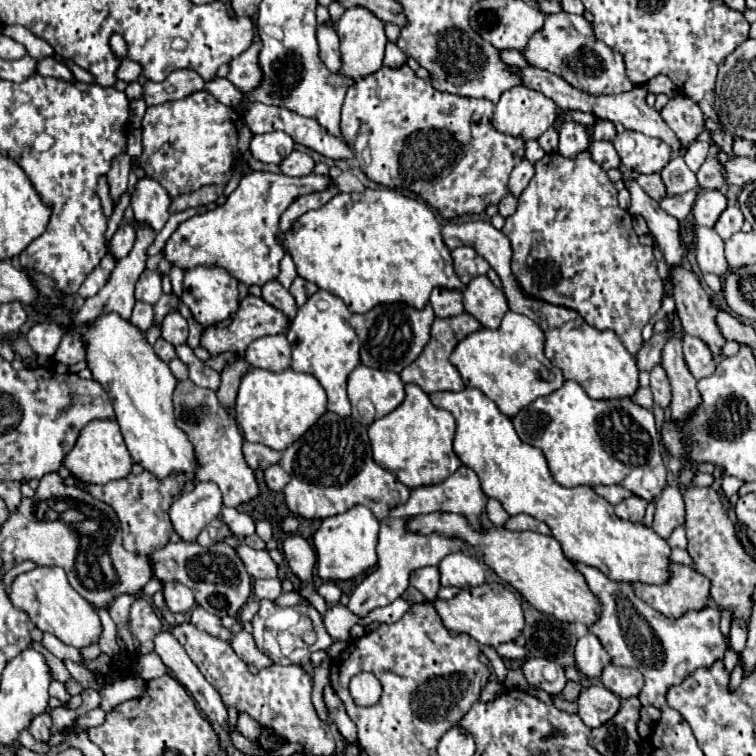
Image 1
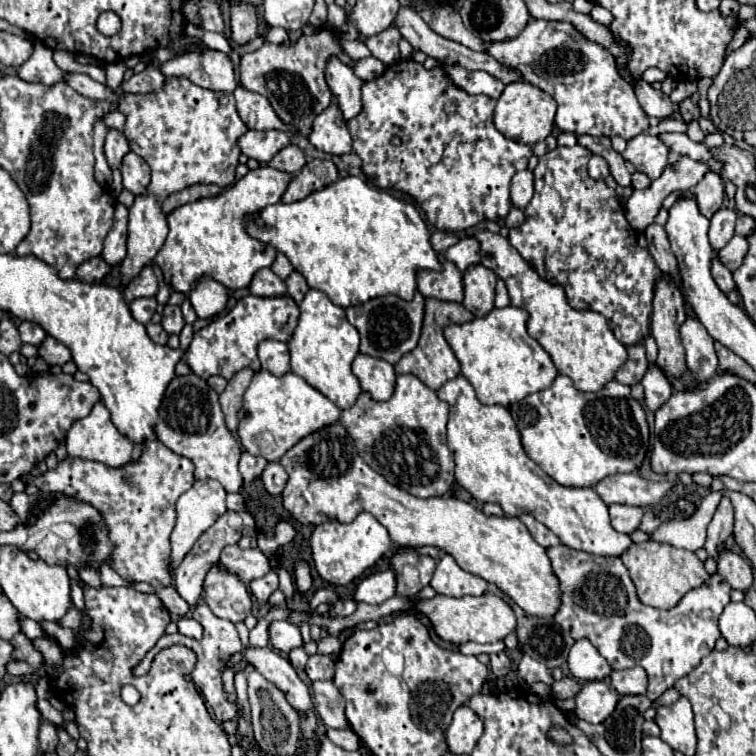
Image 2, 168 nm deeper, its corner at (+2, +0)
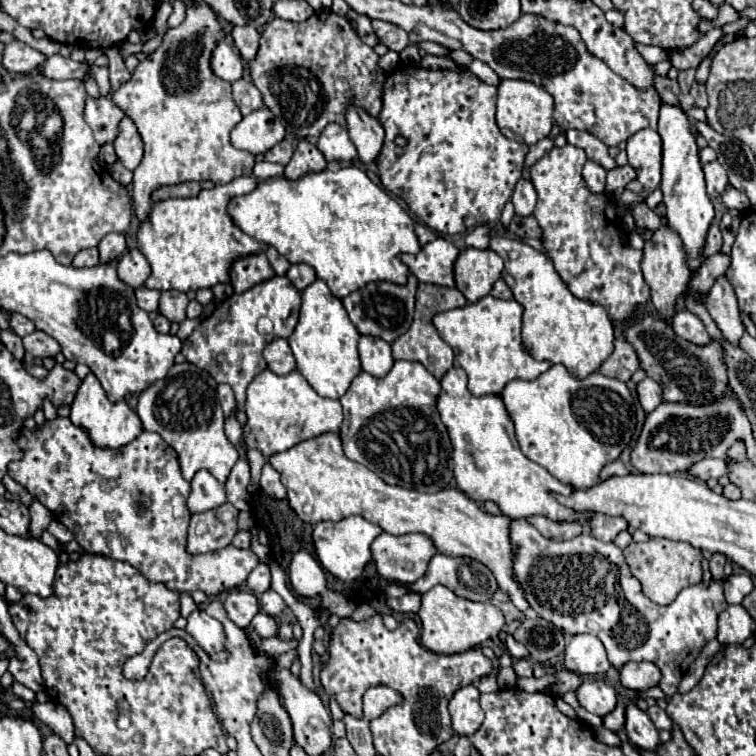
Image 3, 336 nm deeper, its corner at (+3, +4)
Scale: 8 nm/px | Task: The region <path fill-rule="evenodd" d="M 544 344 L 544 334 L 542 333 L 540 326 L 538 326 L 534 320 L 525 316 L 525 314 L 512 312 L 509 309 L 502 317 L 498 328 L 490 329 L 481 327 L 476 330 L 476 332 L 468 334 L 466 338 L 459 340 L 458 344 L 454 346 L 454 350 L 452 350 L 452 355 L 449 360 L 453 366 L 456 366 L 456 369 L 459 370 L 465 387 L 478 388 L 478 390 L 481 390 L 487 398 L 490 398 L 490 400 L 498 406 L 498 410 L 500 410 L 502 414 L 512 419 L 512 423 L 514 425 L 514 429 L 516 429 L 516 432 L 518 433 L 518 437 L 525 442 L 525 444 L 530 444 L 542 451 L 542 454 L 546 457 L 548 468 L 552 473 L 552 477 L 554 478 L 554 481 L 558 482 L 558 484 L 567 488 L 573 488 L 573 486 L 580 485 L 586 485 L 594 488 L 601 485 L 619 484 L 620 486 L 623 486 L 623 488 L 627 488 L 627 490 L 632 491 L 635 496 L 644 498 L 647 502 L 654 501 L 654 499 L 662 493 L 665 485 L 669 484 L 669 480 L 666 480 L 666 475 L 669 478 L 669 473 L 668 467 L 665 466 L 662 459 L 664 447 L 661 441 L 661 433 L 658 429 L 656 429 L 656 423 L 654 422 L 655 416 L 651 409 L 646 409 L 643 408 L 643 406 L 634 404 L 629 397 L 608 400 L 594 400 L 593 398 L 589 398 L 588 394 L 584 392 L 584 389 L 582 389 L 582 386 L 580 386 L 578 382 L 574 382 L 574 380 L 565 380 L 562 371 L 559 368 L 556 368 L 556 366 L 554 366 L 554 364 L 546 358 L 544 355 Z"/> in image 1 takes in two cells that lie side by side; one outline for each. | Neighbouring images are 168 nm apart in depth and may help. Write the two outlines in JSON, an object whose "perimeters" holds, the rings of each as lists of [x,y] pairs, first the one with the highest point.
{"perimeters":[[[[509,309],[498,328],[481,327],[459,340],[449,360],[459,370],[465,387],[481,390],[511,419],[534,399],[552,394],[565,382],[562,371],[544,355],[544,344],[540,326],[525,314]]],[[[565,380],[561,388],[534,399],[511,419],[518,437],[542,451],[554,481],[561,486],[619,484],[651,502],[669,484],[654,417],[651,409],[634,404],[629,397],[594,400],[578,382]]]]}

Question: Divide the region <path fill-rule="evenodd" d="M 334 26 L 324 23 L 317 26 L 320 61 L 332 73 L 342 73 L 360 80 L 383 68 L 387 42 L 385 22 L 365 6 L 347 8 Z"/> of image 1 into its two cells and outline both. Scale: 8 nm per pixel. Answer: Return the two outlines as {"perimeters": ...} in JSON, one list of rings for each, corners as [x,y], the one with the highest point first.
{"perimeters":[[[[365,6],[347,8],[341,17],[335,26],[340,40],[342,75],[356,81],[383,68],[385,47],[389,42],[385,34],[385,22]]],[[[328,23],[317,26],[317,41],[319,44],[320,61],[332,73],[341,73],[342,58],[340,40],[336,26]]]]}

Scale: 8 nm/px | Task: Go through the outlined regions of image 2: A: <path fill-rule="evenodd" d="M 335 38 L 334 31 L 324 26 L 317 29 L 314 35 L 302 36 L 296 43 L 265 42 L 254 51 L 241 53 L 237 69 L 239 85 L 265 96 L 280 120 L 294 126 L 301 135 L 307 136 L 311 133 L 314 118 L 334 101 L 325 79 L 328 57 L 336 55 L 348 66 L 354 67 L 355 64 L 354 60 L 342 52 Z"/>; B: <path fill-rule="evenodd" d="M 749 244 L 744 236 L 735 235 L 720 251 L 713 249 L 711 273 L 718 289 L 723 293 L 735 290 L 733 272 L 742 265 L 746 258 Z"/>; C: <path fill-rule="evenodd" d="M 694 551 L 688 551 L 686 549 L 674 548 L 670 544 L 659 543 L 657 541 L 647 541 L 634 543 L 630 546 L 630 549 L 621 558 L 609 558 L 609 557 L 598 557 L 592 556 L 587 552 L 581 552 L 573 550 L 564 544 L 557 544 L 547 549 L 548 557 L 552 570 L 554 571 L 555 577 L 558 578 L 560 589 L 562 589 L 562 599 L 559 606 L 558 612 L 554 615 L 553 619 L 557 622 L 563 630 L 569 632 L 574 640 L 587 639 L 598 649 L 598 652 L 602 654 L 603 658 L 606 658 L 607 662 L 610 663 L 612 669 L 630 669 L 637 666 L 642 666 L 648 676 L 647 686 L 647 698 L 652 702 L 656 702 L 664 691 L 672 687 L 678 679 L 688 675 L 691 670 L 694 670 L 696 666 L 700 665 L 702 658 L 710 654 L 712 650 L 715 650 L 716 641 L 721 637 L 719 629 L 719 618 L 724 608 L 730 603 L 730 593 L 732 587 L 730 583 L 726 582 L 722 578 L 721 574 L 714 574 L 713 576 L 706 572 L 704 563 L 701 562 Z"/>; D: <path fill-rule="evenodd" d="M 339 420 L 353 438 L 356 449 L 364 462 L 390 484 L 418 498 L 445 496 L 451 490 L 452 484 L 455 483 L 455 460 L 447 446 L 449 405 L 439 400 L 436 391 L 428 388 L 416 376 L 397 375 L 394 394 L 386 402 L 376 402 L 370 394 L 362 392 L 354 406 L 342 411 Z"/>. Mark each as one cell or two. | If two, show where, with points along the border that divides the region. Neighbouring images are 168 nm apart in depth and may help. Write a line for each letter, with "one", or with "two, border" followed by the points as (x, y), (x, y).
A: one
B: two, border (718, 250), (717, 258), (732, 273)
C: two, border (621, 558), (637, 597), (647, 605), (661, 609), (675, 605), (710, 575)
D: one

